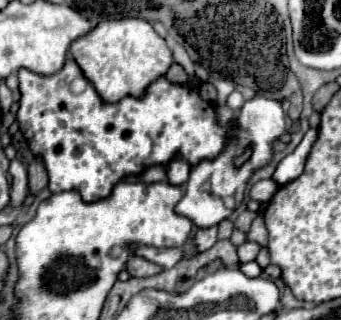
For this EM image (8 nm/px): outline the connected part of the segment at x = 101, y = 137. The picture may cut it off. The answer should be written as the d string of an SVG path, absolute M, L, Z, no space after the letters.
M68 57L64 67L52 75L40 75L28 69L18 71L22 97L16 119L32 153L40 155L44 161L50 177L48 189L52 193L74 189L86 203L100 201L106 199L114 185L128 175L140 175L152 165L168 165L172 159L184 159L188 165L198 165L204 159L216 159L216 155L224 151L226 141L232 139L236 119L220 123L216 119L216 105L202 101L198 89L194 87L170 83L166 77L160 77L148 85L142 97L124 97L118 103L104 103L92 85L78 95L72 93L70 83L76 77L82 77L82 71L72 57Z

